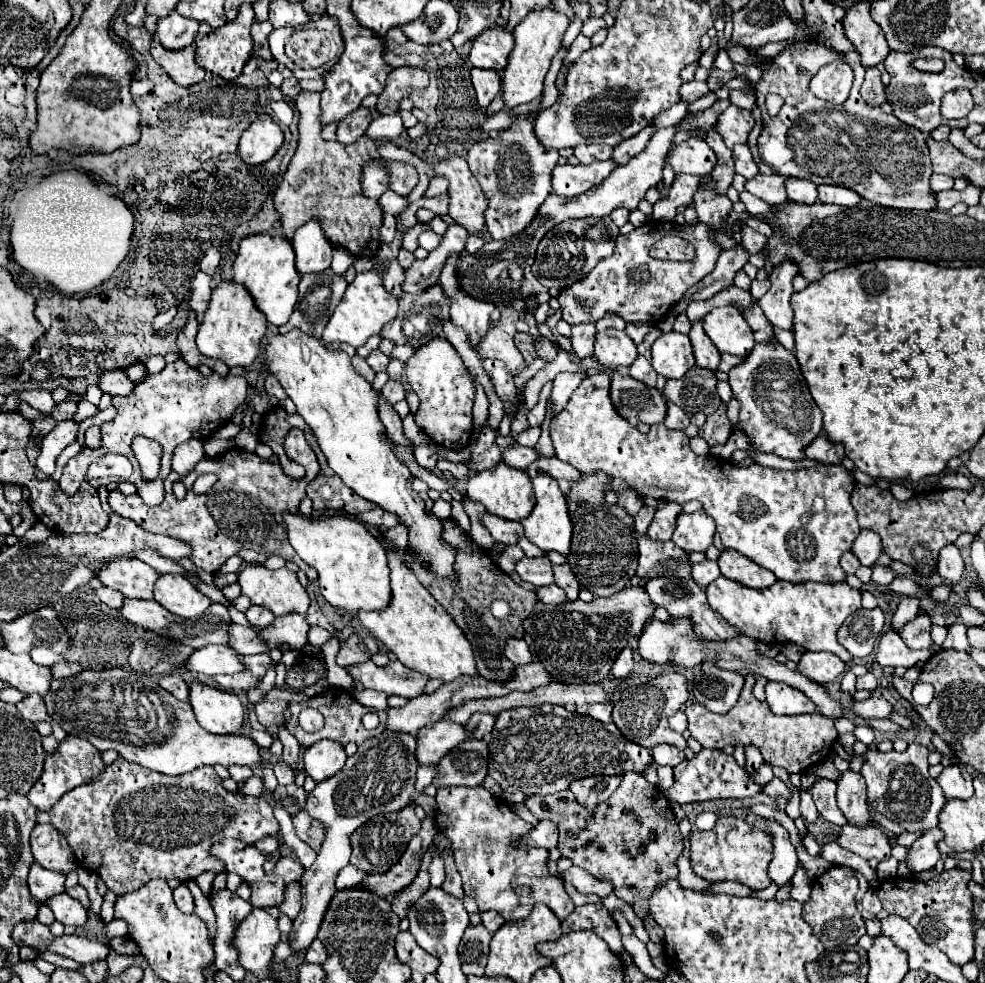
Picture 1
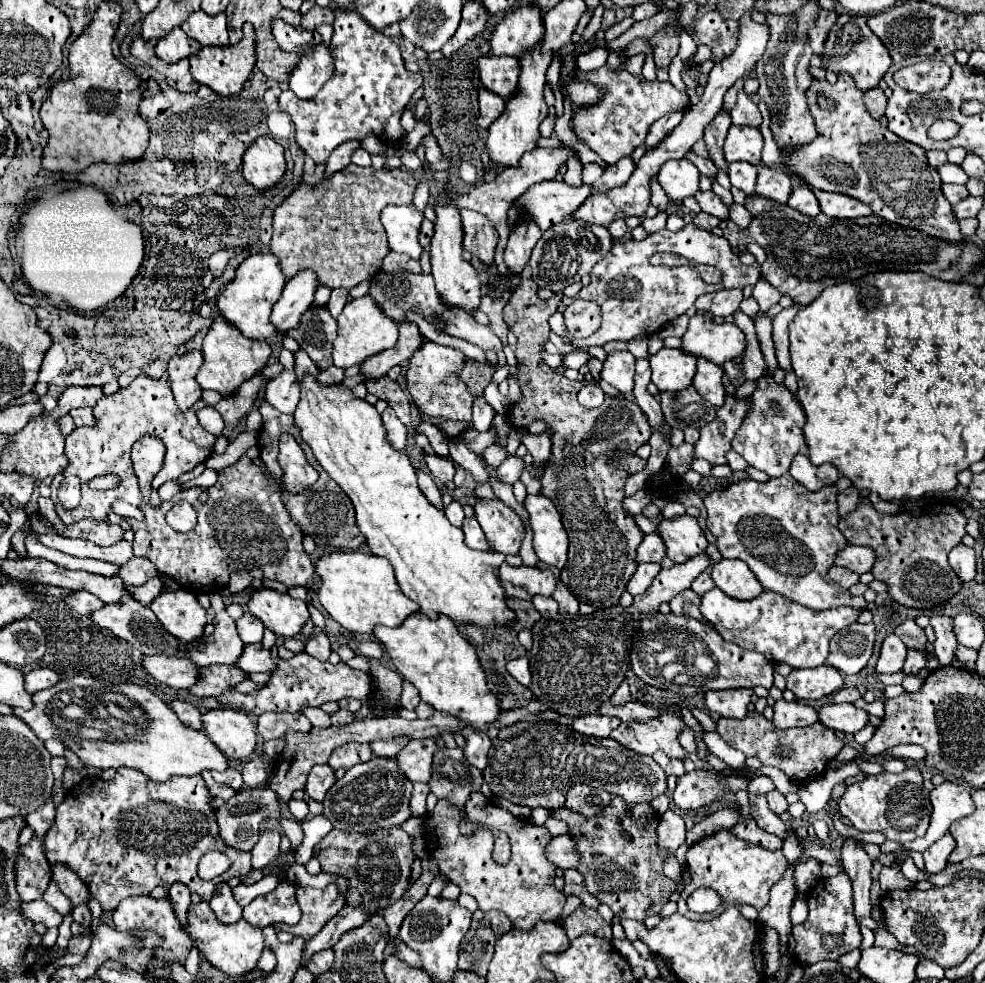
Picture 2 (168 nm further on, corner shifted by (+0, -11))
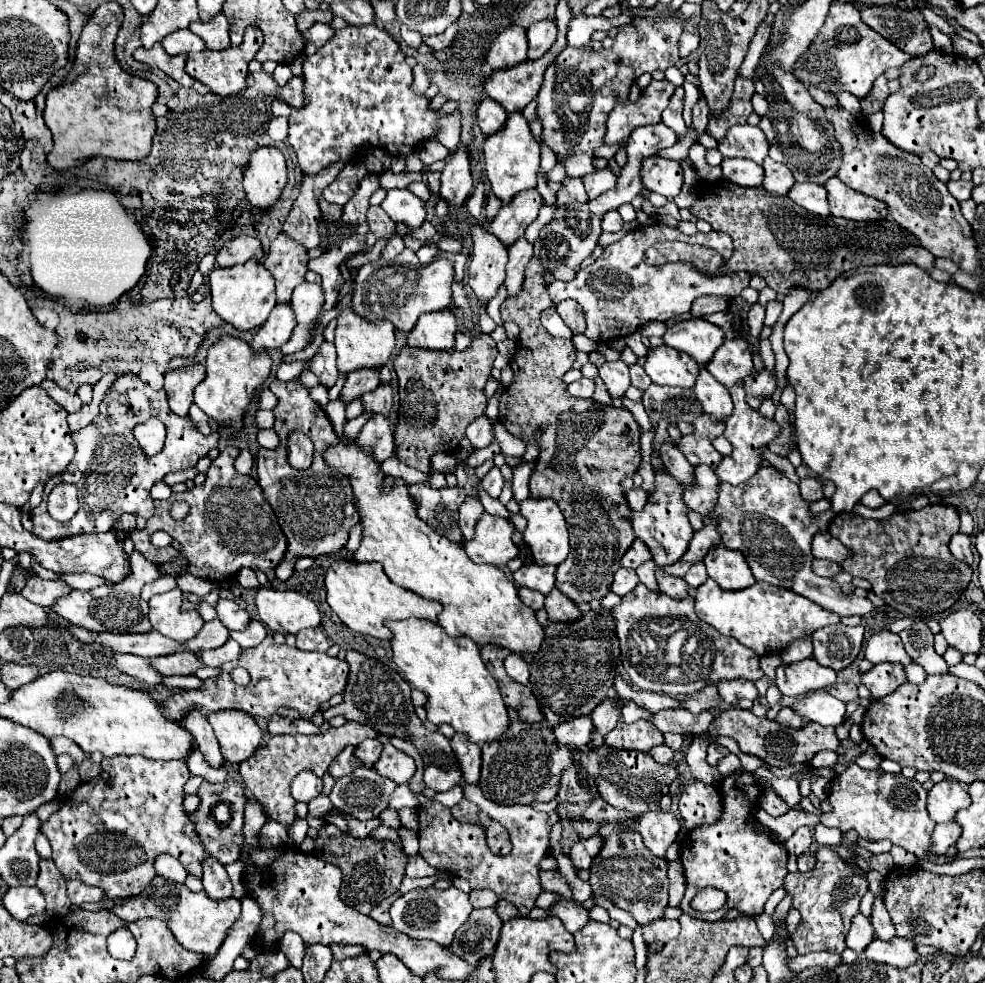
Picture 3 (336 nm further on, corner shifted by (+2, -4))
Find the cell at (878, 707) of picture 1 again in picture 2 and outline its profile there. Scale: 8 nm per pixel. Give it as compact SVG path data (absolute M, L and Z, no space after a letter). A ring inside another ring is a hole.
M827 704L819 710L819 722L827 728L855 734L869 724L869 712L857 708L855 704Z

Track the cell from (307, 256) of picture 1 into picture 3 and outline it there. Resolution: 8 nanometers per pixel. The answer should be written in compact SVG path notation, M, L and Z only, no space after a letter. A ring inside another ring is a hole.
M275 305L269 319L257 329L257 333L253 337L253 343L251 343L253 351L279 349L283 343L289 341L289 337L293 333L293 325L297 325L297 323L295 323L295 317L293 317L293 311L289 309L289 305Z

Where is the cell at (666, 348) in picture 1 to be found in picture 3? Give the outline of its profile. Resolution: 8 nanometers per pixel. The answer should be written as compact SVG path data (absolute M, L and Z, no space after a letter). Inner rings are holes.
M665 345L651 349L643 367L655 385L671 385L685 389L695 385L701 371L699 363L693 361L693 357Z

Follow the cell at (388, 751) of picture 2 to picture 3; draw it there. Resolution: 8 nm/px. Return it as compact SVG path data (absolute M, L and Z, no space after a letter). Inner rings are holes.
M369 739L369 741L363 741L361 745L357 745L355 751L353 751L353 755L355 755L361 763L365 763L365 765L373 765L373 761L377 761L377 757L381 755L381 749L383 749L381 741Z

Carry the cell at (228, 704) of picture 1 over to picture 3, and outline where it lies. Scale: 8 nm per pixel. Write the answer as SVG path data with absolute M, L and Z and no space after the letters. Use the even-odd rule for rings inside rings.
M235 711L213 713L209 717L209 723L215 731L215 737L221 745L221 753L227 763L239 765L247 761L261 745L263 731L257 725L257 721L247 713Z

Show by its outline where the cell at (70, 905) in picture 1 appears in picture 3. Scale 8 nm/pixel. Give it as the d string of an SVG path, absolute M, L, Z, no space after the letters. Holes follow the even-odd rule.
M9 887L3 895L3 907L19 921L29 915L39 915L45 911L45 899L37 887Z

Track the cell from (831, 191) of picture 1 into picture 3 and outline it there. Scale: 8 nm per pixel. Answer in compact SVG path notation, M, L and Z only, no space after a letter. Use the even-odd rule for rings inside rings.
M839 177L829 179L829 183L825 183L825 189L829 193L831 215L835 217L843 217L847 221L885 221L889 219L889 211L883 201L849 189L847 185L839 181Z

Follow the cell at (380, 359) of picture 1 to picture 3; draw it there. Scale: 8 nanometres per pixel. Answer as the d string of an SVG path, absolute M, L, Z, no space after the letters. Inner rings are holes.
M383 383L379 385L373 393L365 393L365 397L361 397L363 409L365 413L371 411L373 415L389 415L391 407L393 407L393 393L391 393L391 385Z

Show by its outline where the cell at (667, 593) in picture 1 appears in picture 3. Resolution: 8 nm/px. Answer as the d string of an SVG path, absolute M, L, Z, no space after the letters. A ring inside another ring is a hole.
M657 567L655 571L655 579L657 579L657 585L663 593L667 593L669 597L685 597L685 593L691 591L689 585L685 585L685 581L681 577L673 577L673 575L667 575L661 567Z

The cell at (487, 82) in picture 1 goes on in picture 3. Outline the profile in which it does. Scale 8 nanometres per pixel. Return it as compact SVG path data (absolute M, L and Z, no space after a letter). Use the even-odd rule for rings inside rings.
M489 97L481 101L481 105L477 109L477 125L481 127L483 135L493 135L493 133L501 131L503 125L505 125L505 121L507 121L505 109L501 109Z

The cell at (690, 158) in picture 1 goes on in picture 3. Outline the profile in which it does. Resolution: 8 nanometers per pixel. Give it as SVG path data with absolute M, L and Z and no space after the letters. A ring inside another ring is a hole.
M659 155L645 157L641 163L641 183L647 191L677 197L683 185L683 169L679 161L663 159Z

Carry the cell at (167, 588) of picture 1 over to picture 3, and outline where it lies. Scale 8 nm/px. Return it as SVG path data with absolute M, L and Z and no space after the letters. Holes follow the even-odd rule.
M179 589L151 597L149 621L155 631L177 643L193 639L205 623L197 609L185 607L185 597Z

